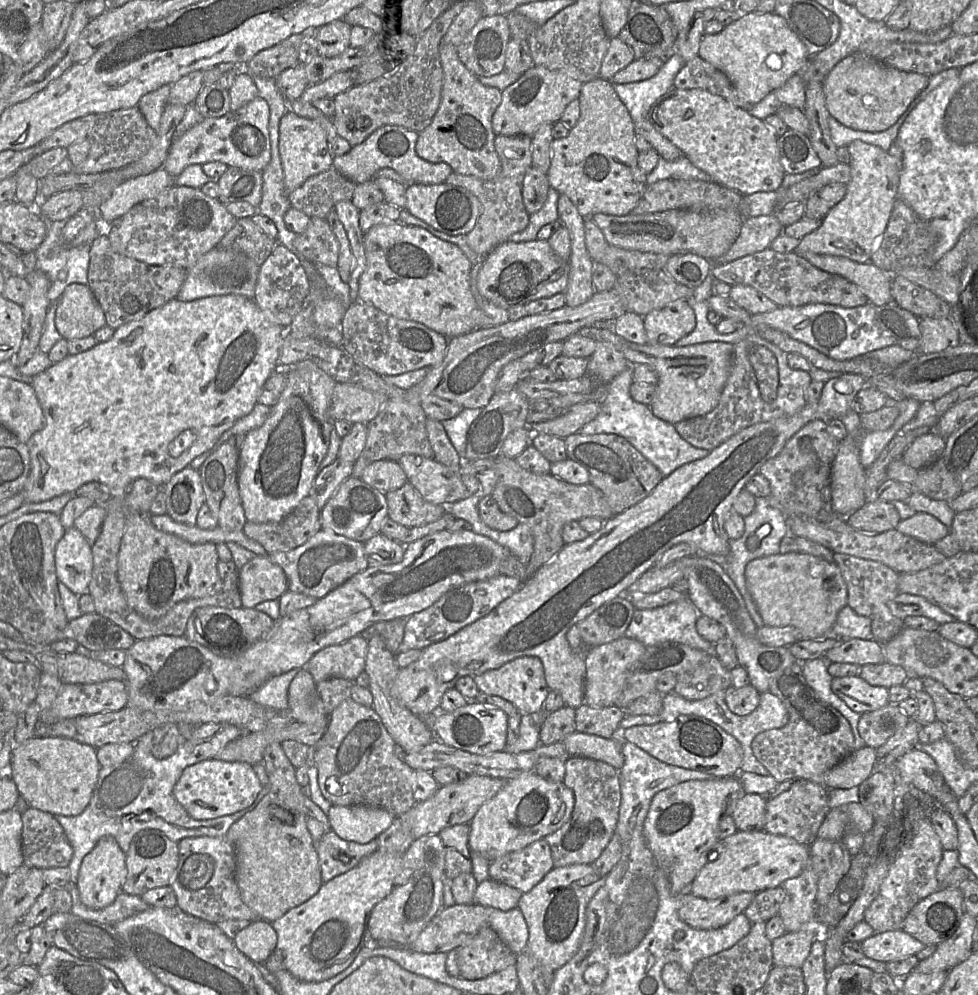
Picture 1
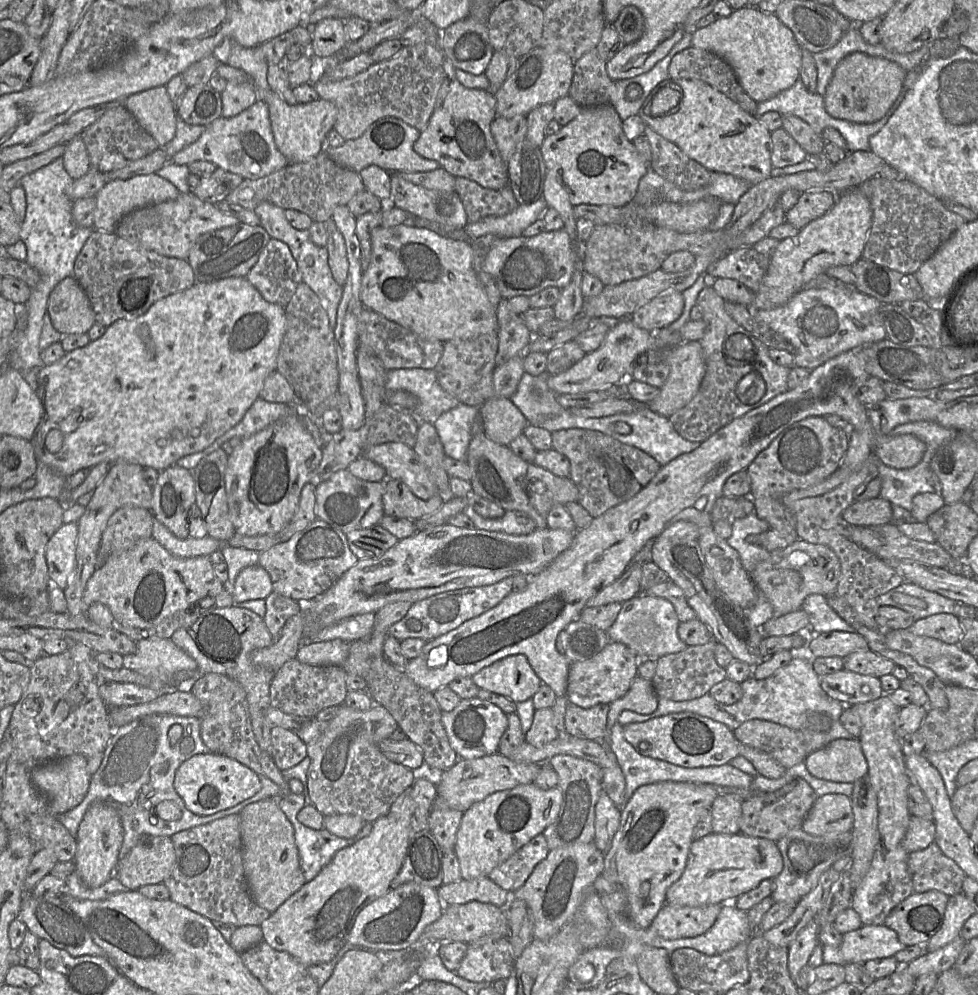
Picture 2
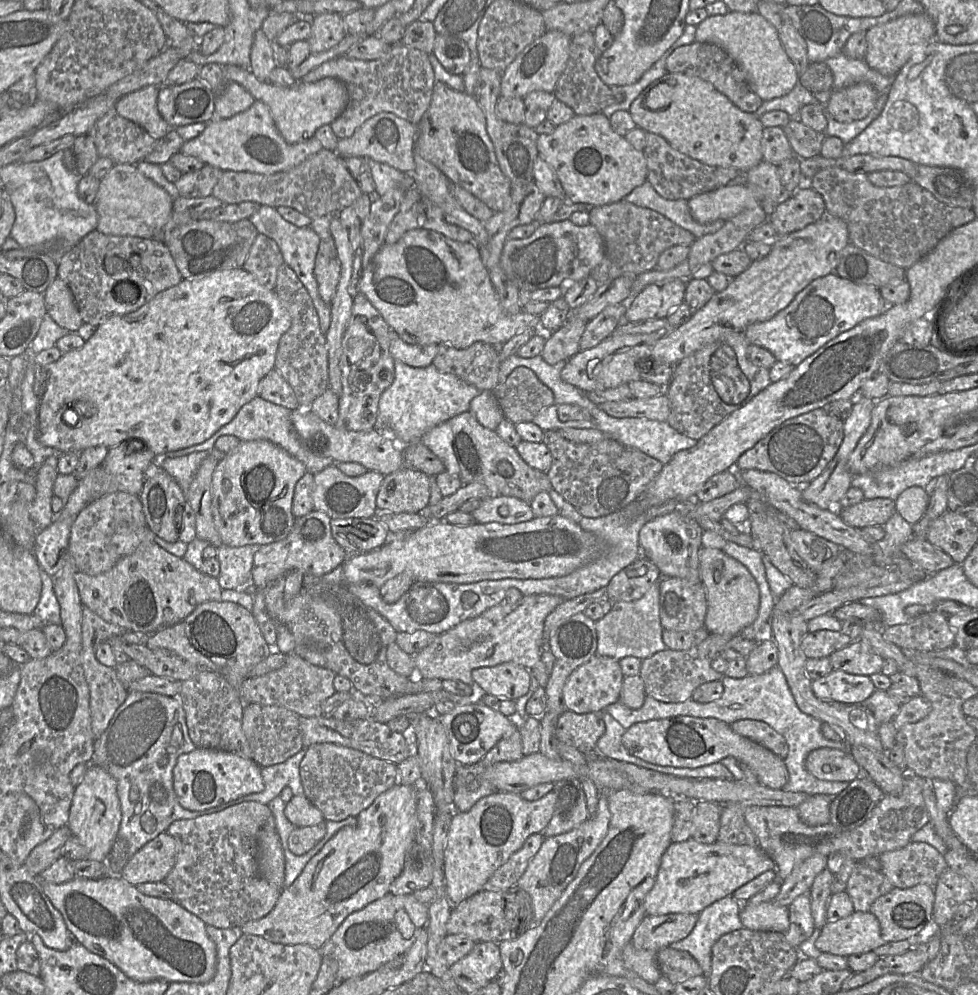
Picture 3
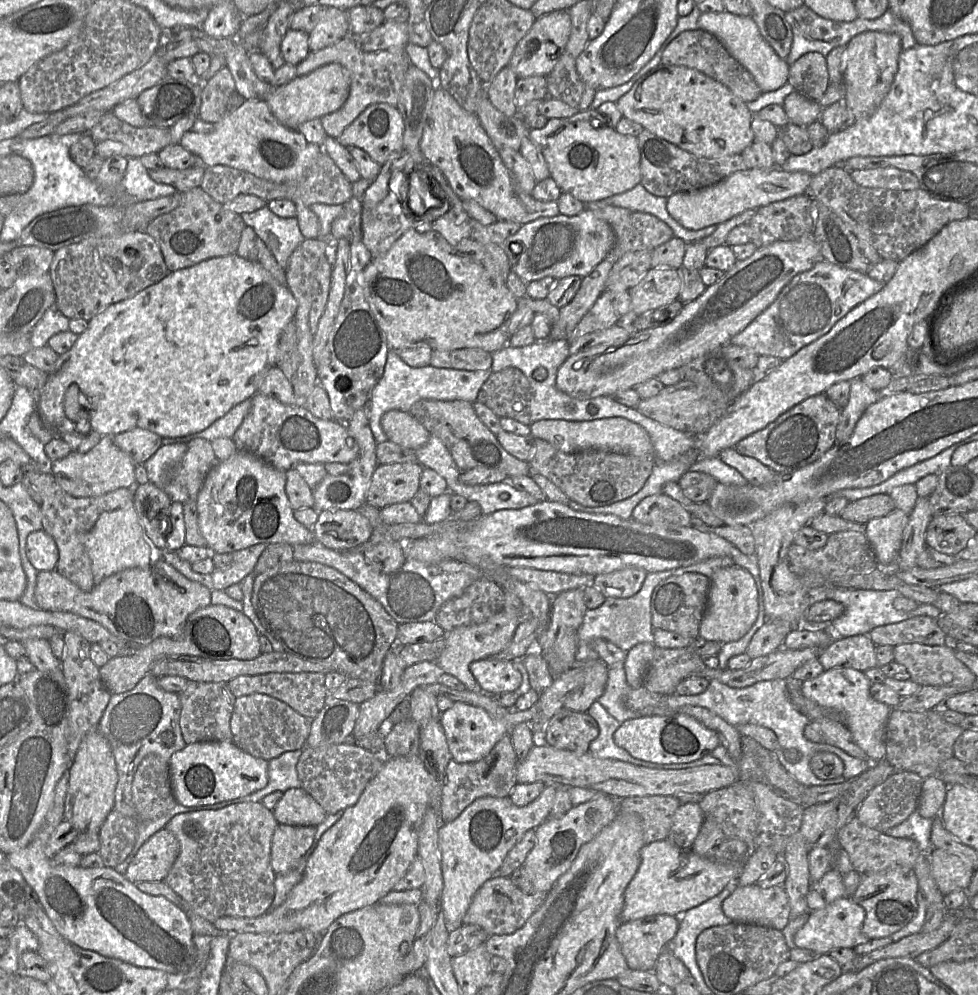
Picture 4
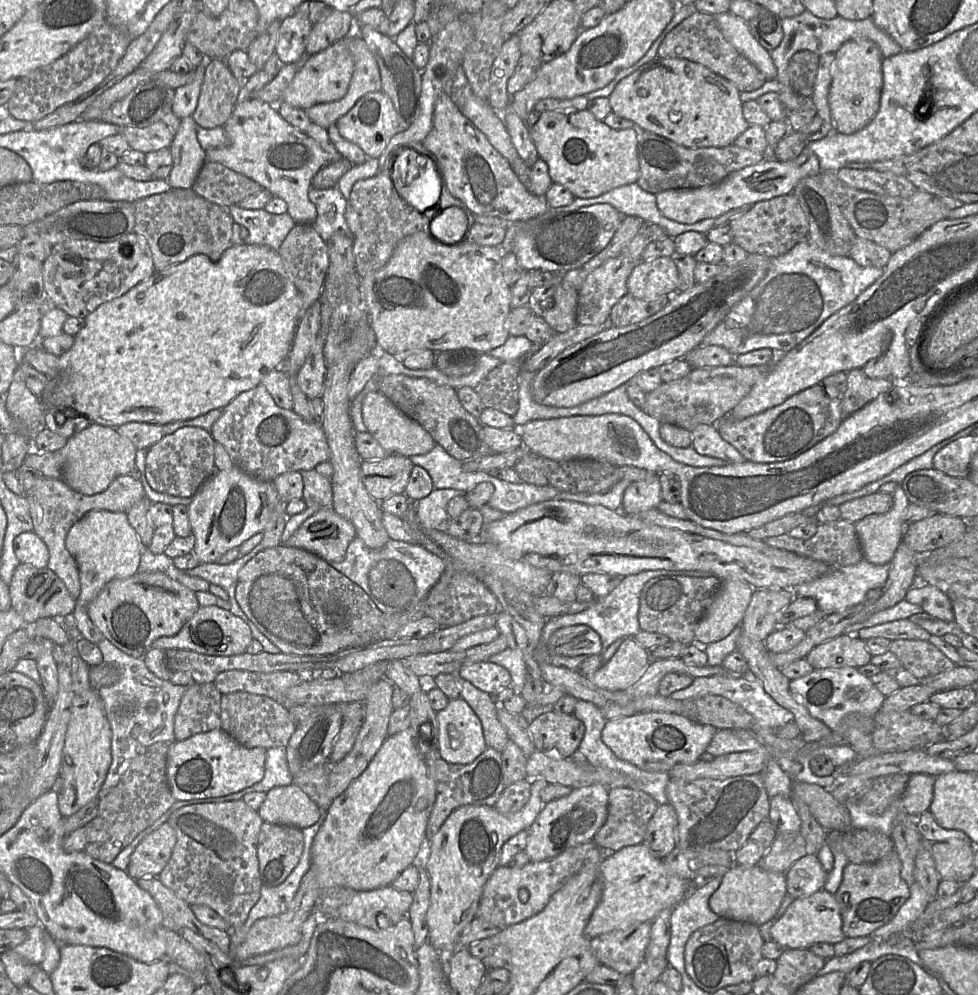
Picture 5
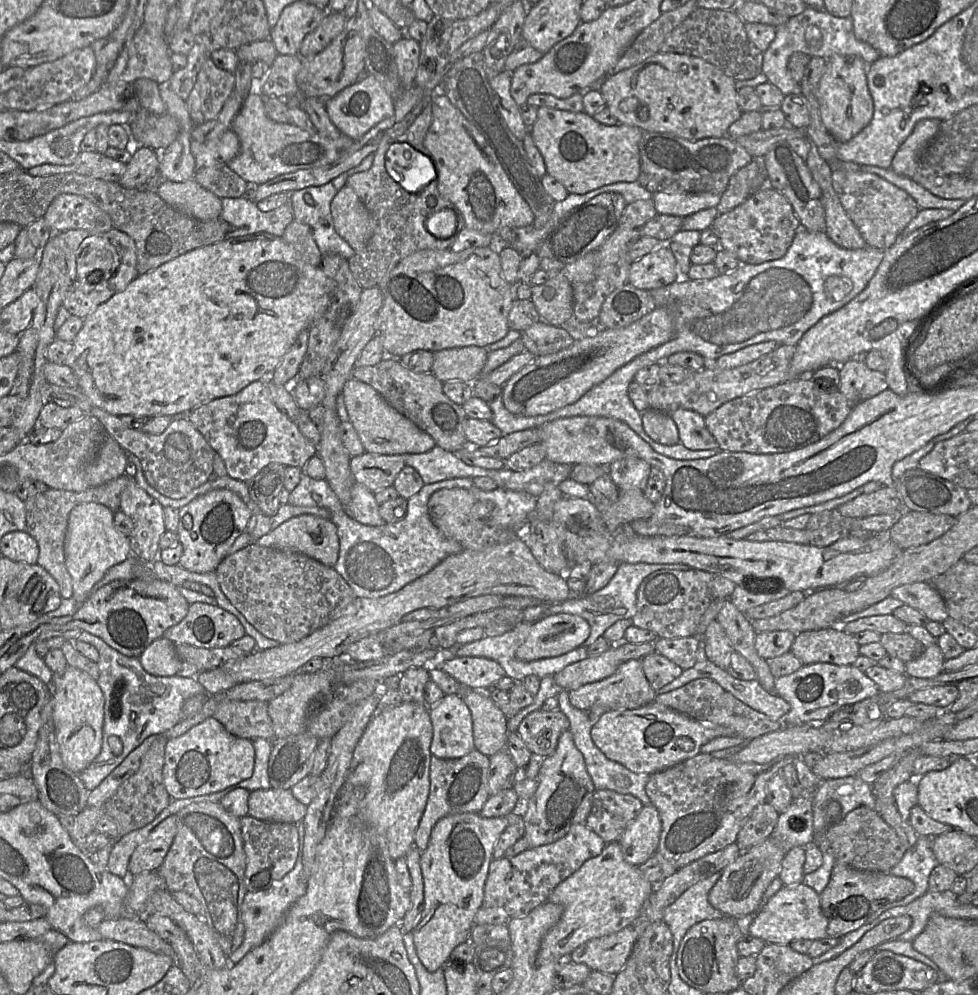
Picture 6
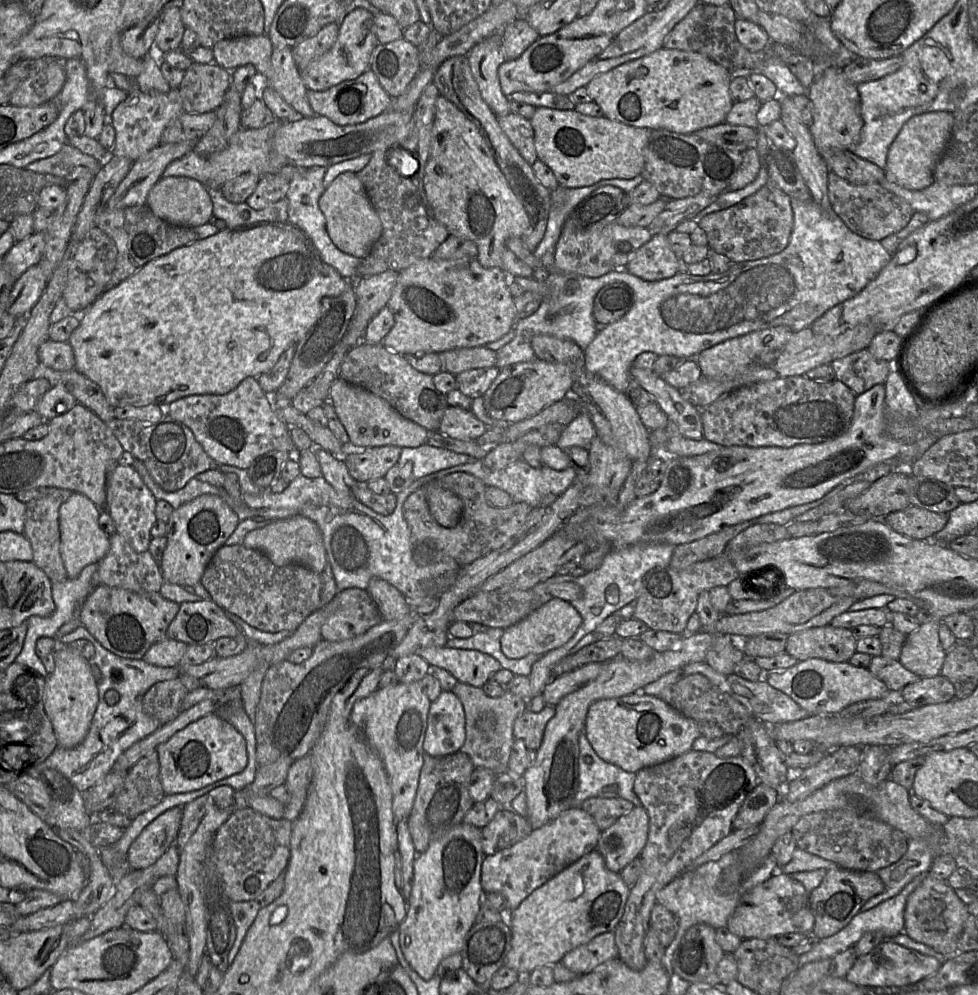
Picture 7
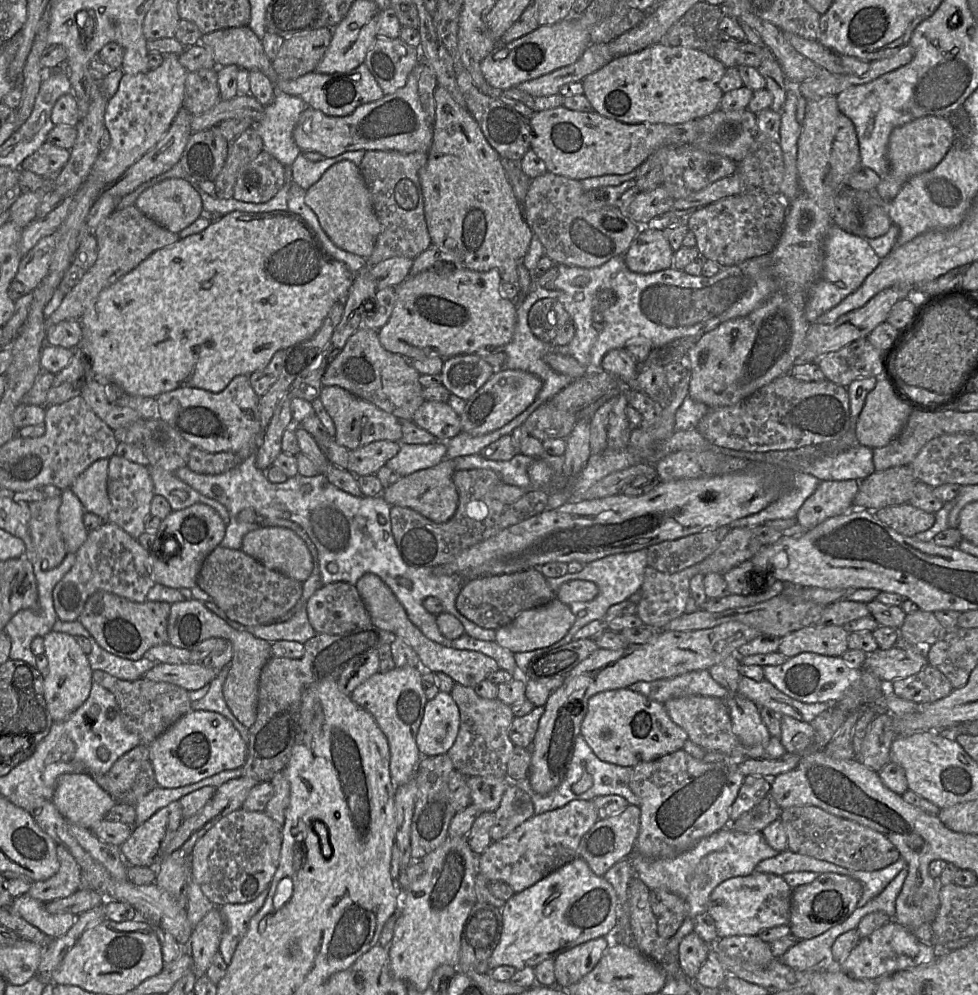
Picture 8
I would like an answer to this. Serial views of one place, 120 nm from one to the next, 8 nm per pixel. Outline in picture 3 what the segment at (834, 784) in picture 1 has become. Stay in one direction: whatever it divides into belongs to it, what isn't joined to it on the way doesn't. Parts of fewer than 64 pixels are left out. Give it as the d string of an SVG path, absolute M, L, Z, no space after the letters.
M828 747L810 752L806 758L806 767L816 778L827 781L851 782L858 778L860 771L851 753Z

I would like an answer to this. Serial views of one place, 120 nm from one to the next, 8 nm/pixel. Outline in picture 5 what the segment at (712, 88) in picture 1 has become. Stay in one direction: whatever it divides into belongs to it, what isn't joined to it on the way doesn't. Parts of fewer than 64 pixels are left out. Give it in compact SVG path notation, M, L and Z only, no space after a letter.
M697 10L665 36L657 53L659 58L680 58L699 63L731 81L740 92L754 91L767 80L754 64L726 40L714 15Z

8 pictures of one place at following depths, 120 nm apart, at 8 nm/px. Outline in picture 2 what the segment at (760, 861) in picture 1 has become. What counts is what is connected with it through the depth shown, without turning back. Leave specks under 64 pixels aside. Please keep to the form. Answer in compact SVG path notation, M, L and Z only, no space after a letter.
M709 834L691 843L681 877L666 892L666 905L700 907L736 900L764 879L775 879L783 870L776 842L739 834Z

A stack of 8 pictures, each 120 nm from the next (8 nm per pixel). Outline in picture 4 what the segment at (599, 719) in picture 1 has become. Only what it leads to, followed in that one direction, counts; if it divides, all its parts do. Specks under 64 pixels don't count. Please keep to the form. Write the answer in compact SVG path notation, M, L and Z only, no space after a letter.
M561 708L549 719L543 743L557 749L587 752L598 733L597 722L587 712Z

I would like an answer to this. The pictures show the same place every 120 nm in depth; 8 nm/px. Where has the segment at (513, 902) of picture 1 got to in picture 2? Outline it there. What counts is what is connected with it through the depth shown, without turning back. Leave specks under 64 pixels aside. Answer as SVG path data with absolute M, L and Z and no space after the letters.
M489 877L443 884L437 889L437 893L445 906L478 901L503 909L507 907L513 895L494 883Z

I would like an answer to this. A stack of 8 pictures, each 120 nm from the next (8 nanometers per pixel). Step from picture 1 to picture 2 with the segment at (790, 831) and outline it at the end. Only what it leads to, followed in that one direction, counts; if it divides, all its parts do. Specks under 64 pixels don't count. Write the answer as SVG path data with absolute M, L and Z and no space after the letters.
M800 777L775 792L755 795L742 804L740 833L777 842L791 830L802 828L802 823L817 798L818 795L810 784Z

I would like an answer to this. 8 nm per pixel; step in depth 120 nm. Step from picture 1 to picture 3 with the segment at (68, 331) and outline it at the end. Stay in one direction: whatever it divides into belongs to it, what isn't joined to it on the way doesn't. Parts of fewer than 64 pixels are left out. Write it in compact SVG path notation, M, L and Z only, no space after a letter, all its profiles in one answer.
M57 277L48 286L44 300L47 313L69 332L77 332L84 323L73 294L62 279Z

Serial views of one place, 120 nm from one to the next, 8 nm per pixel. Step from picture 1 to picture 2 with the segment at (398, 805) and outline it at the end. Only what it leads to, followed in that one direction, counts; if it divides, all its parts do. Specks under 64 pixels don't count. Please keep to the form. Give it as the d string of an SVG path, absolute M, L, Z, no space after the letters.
M344 704L337 715L327 724L317 740L307 745L307 756L311 763L307 771L307 787L309 800L323 816L353 815L360 817L365 823L372 823L381 816L386 816L397 797L411 788L419 772L388 760L380 751L380 741L390 738L398 724L381 705L373 705L368 711L360 711Z

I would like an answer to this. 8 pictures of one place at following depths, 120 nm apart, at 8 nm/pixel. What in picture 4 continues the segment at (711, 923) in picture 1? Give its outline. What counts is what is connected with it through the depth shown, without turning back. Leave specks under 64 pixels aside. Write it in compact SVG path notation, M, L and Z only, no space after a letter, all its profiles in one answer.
M670 915L622 922L616 930L616 939L629 969L654 969L657 958L674 939L678 928L679 919Z

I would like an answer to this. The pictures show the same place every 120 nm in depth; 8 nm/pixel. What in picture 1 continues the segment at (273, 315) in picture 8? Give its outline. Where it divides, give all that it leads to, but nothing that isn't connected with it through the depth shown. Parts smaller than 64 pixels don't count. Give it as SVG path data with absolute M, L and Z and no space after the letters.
M217 295L192 301L174 298L148 312L142 319L121 325L115 329L115 333L109 340L97 343L84 352L68 354L61 361L33 376L32 386L42 408L45 422L44 426L26 443L30 452L30 472L20 491L24 495L25 502L47 501L63 493L75 491L81 485L92 481L106 485L109 488L110 497L124 497L137 478L146 478L161 488L175 473L189 466L194 458L210 450L220 436L238 419L253 410L265 382L278 369L285 332L286 328L278 324L253 299L242 295Z

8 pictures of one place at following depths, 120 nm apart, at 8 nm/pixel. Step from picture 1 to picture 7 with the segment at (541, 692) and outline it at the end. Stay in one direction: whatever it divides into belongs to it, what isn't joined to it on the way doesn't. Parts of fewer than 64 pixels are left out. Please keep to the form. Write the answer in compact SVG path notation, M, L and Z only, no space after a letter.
M431 646L419 650L417 655L431 668L442 668L459 682L477 688L481 688L492 674L502 669L495 658L478 650Z

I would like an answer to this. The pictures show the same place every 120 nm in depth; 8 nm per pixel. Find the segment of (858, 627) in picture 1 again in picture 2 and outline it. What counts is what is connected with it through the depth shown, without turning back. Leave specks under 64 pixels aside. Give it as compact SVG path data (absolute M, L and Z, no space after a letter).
M821 594L807 596L802 607L808 613L809 628L815 634L831 631L855 632L854 628L830 607L826 597Z

